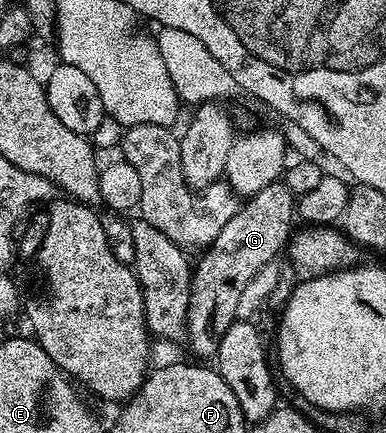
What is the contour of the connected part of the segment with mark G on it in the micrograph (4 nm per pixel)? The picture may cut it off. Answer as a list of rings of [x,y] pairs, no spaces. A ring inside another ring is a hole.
[[[283,180],[266,184],[266,188],[262,188],[245,201],[248,203],[237,214],[231,215],[229,213],[225,217],[222,232],[218,232],[216,239],[201,253],[204,255],[201,256],[200,263],[195,263],[192,272],[192,291],[190,292],[188,332],[186,335],[186,343],[188,342],[189,348],[200,357],[197,359],[215,359],[220,337],[224,335],[226,328],[230,328],[232,322],[237,321],[238,300],[242,297],[242,288],[246,288],[246,284],[250,284],[250,280],[254,280],[258,268],[276,262],[279,259],[279,254],[281,257],[282,251],[287,247],[289,237],[294,230],[292,218],[294,222],[297,217],[296,200],[297,195],[292,194],[290,188],[286,188]]]

